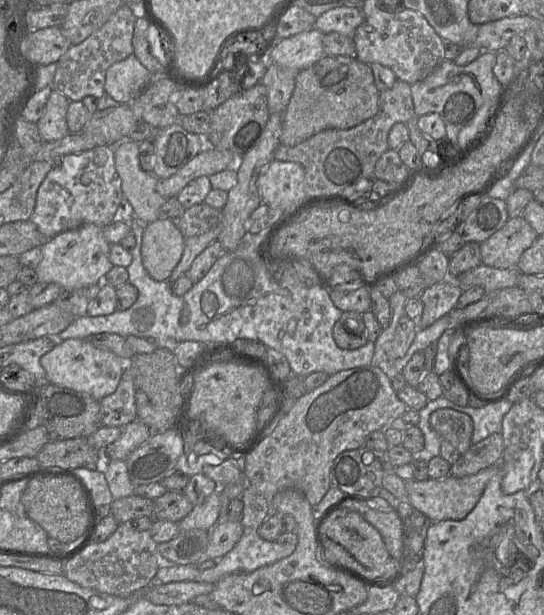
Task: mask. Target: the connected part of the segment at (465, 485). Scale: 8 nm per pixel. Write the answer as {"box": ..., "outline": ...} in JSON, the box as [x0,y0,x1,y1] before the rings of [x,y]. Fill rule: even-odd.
{"box":[404,463,500,522],"outline":[[[500,463],[485,468],[474,475],[462,478],[457,478],[450,474],[444,479],[404,480],[407,500],[414,507],[414,510],[422,512],[431,522],[461,520],[473,510],[488,482],[498,472],[500,472]]]}

